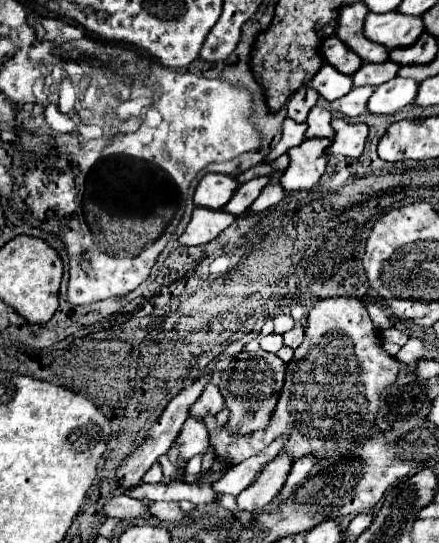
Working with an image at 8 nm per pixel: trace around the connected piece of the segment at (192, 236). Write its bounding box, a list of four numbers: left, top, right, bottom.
[180,206,234,246]

